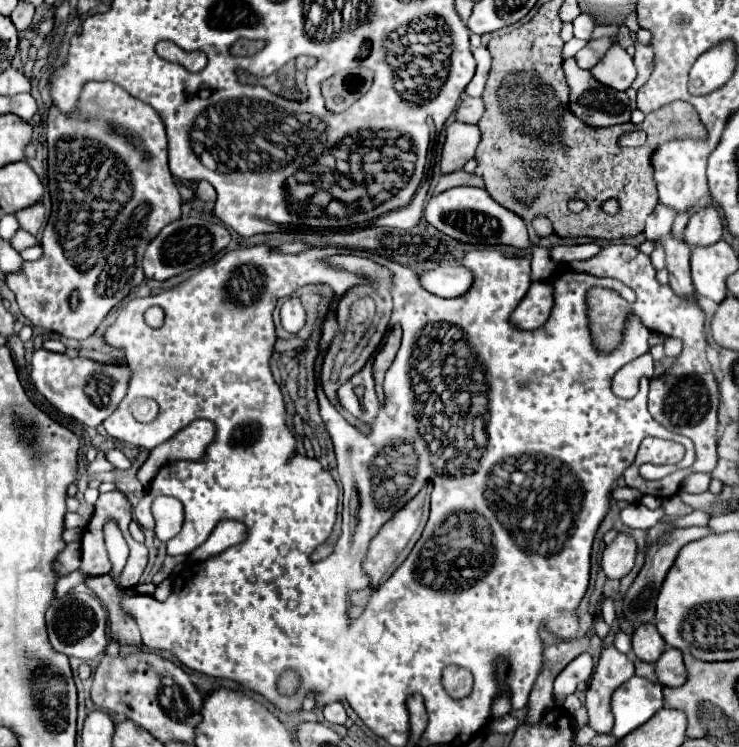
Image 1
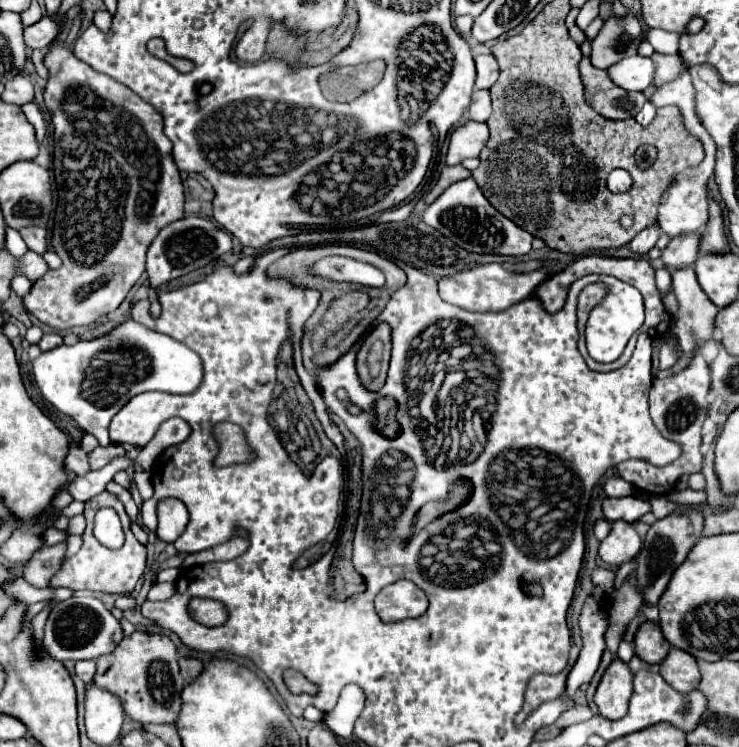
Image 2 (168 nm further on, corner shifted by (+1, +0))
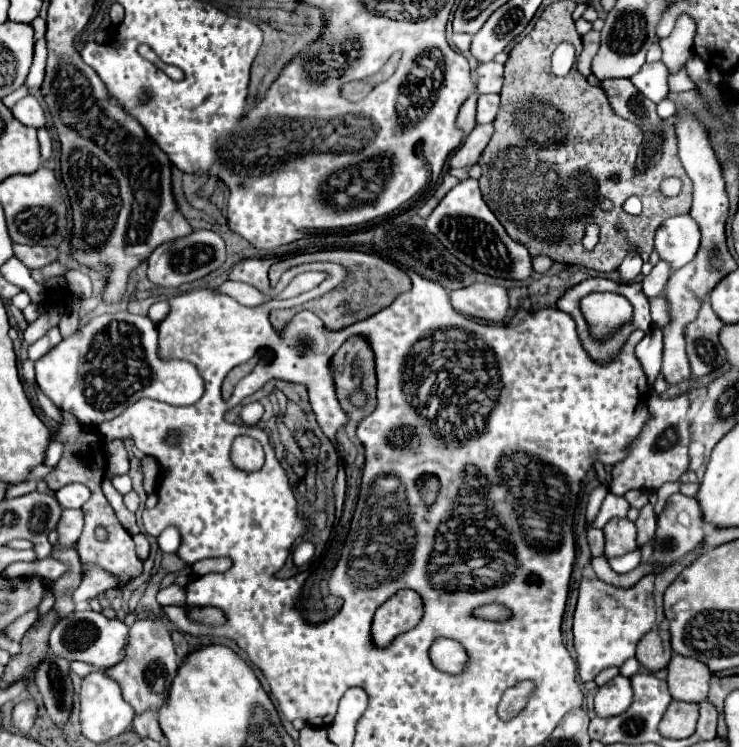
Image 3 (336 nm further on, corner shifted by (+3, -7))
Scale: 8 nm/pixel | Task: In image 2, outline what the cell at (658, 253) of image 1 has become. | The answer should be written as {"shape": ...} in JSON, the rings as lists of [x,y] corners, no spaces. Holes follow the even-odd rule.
{"shape":[[[660,268],[656,270],[656,288],[660,292],[660,298],[664,298],[672,288],[672,280],[670,280],[670,272],[666,268]]]}

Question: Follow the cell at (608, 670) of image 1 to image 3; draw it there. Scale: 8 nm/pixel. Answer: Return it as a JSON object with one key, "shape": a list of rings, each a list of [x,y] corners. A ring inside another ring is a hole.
{"shape":[[[616,675],[594,695],[594,711],[598,717],[616,717],[622,715],[632,702],[633,690],[630,679]]]}

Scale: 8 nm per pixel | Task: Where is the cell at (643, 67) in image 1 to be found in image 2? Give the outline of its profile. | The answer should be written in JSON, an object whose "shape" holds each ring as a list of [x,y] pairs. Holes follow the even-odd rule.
{"shape":[[[654,53],[651,59],[655,63],[656,70],[654,74],[653,84],[657,87],[664,82],[674,80],[676,76],[680,76],[683,65],[678,54],[666,55],[661,53]]]}

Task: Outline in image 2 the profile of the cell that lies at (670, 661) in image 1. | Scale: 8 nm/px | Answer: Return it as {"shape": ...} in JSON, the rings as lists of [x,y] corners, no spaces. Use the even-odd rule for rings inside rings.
{"shape":[[[670,648],[660,664],[660,674],[676,692],[692,692],[700,684],[700,670],[696,658],[680,648]]]}

